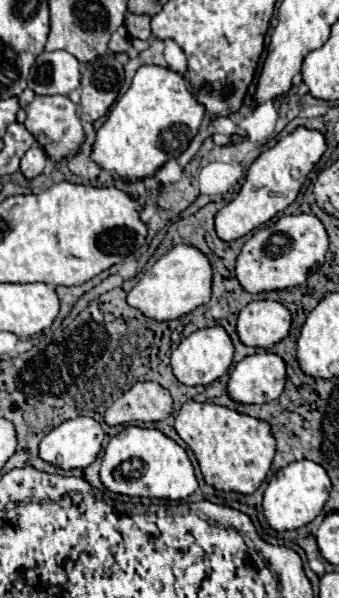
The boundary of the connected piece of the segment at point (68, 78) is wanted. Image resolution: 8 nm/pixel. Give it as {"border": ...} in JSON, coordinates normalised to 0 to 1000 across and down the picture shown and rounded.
{"border":[[[195,84],[124,87],[88,114],[83,147],[106,157],[206,157],[236,140],[236,104]]]}

